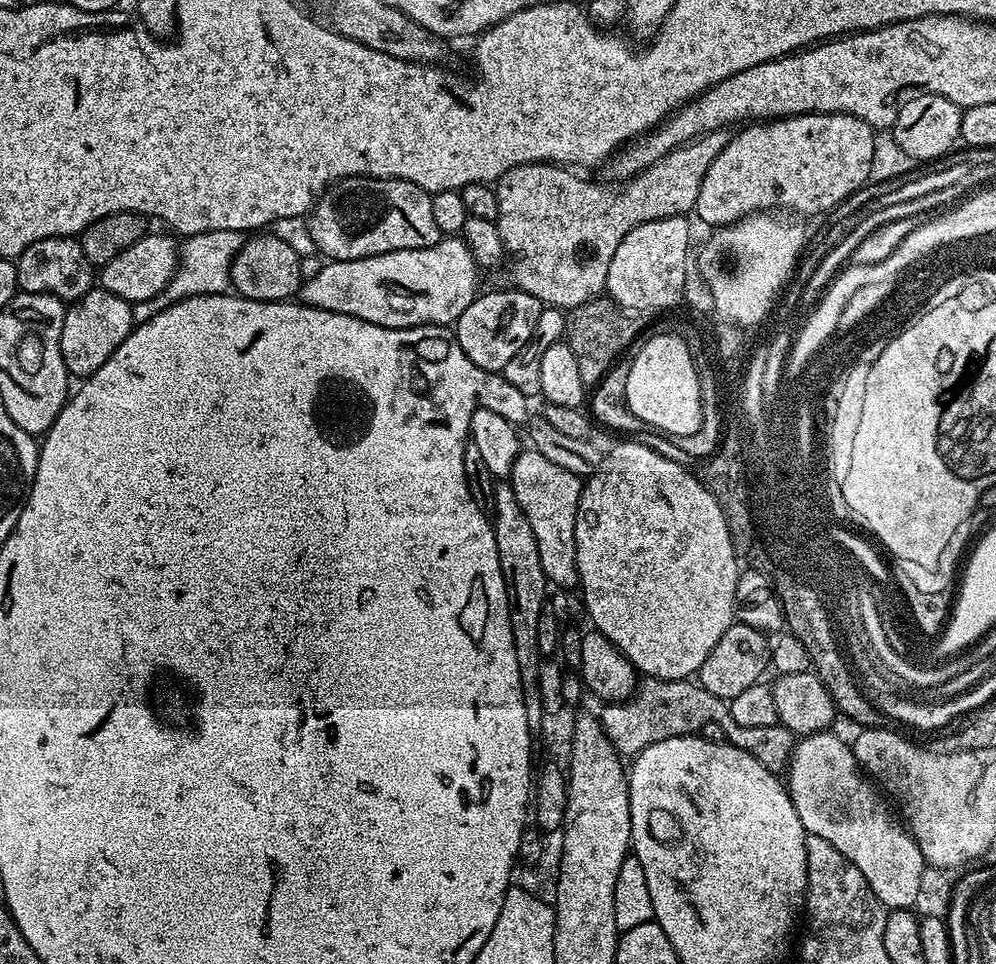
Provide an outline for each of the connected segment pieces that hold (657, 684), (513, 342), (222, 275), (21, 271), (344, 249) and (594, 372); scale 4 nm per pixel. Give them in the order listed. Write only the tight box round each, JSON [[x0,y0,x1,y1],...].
[[598,678,796,773],[454,290,542,373],[132,231,244,323],[15,236,94,300],[306,176,442,261],[566,298,649,386]]

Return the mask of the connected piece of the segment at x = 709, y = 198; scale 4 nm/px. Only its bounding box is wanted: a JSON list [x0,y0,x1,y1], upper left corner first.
[694,114,877,226]

